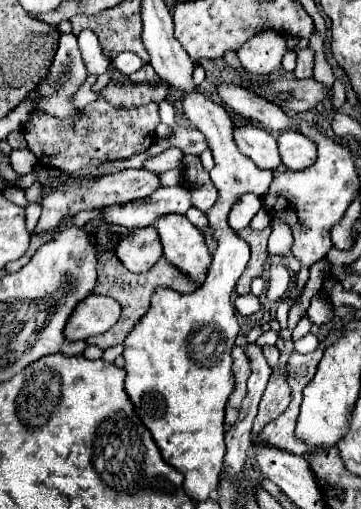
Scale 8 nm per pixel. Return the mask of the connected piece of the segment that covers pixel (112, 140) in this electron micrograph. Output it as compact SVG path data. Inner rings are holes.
M94 100L80 110L78 118L60 120L42 110L34 110L24 124L22 134L28 142L28 150L42 166L76 172L86 166L100 166L106 160L130 158L134 154L146 152L154 142L154 130L158 124L158 104L116 110L106 100Z

